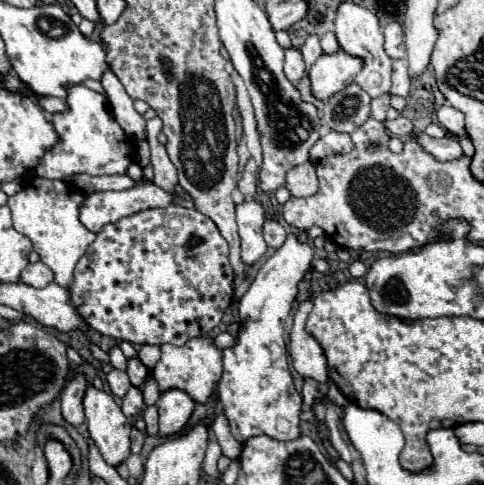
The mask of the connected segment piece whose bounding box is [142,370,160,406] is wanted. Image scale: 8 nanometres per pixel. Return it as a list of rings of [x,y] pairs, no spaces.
[[[148,370],[148,378],[146,378],[146,384],[144,384],[144,402],[148,404],[148,406],[152,406],[152,404],[156,404],[156,400],[158,400],[158,396],[160,396],[160,392],[158,392],[158,384],[156,384],[156,380],[152,378],[152,372]]]

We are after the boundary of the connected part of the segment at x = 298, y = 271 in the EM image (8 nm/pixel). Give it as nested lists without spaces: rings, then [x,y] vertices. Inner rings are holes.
[[[288,234],[286,242],[264,262],[256,280],[240,298],[242,328],[234,348],[224,350],[224,374],[218,384],[218,398],[226,418],[230,420],[234,438],[242,444],[258,434],[266,434],[282,442],[294,440],[302,434],[298,426],[302,396],[296,392],[288,370],[284,322],[296,298],[298,282],[304,278],[306,270],[310,270],[312,258],[312,246],[300,242],[296,234]]]

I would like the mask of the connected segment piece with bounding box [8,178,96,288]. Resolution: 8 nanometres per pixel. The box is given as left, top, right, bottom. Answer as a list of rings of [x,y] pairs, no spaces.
[[[34,178],[32,184],[24,186],[18,194],[8,198],[8,206],[12,210],[12,224],[18,232],[30,238],[34,250],[40,260],[54,272],[54,282],[68,288],[74,278],[74,266],[94,242],[96,234],[82,226],[78,214],[86,194],[74,190],[64,180],[46,180]]]

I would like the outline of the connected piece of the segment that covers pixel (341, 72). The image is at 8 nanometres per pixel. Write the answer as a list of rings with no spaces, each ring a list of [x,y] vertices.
[[[344,50],[320,56],[310,68],[312,92],[320,100],[328,100],[336,92],[354,82],[354,76],[362,70],[362,58],[350,56]]]

